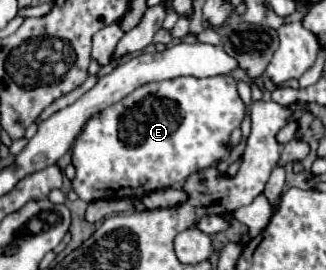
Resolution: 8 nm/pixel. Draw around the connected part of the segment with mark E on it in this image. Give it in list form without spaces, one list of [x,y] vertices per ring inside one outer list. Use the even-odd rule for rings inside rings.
[[[215,75],[205,79],[177,77],[145,83],[85,123],[71,149],[73,165],[77,169],[73,191],[83,201],[97,201],[143,197],[151,191],[181,183],[189,175],[215,165],[229,153],[229,135],[241,125],[243,117],[245,105],[237,95],[237,81],[231,75]]]

